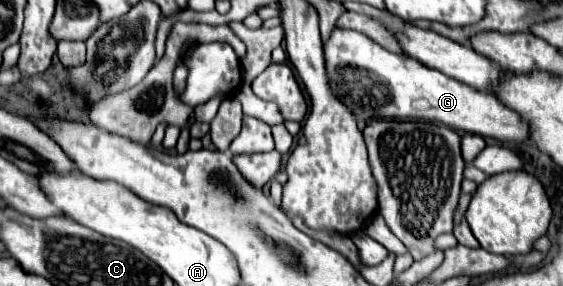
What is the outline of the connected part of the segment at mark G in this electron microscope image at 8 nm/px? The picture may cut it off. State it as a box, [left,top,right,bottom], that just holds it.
[324,29,528,141]

